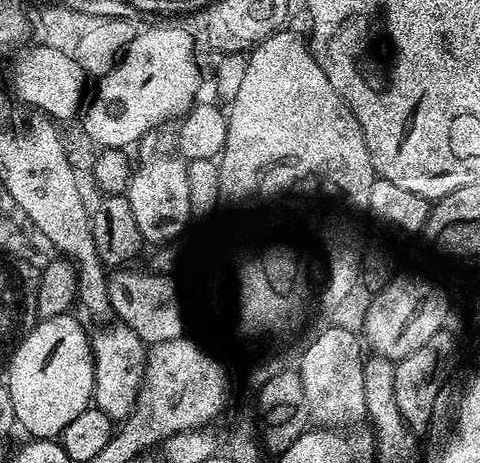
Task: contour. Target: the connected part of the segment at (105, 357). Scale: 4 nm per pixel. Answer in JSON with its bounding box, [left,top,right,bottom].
[92,323,147,421]

